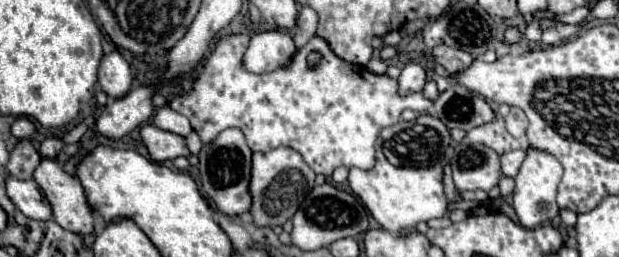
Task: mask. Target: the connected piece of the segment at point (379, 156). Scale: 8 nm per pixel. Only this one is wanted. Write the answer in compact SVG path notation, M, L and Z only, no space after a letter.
M420 114L412 122L398 122L378 136L376 142L376 164L372 170L352 168L348 184L352 192L364 202L374 220L388 232L400 232L404 228L414 228L418 222L428 222L430 218L444 218L448 214L448 198L444 194L444 166L450 150L450 132L444 122L430 114Z

